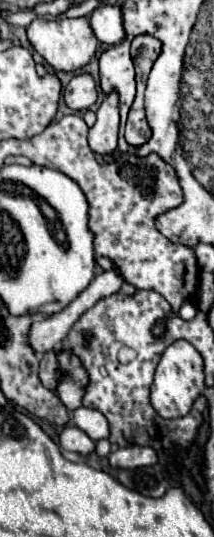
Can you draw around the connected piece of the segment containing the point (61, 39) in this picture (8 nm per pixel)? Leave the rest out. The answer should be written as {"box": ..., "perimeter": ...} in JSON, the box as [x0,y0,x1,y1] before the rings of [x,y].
{"box":[27,17,97,71],"perimeter":[[[37,17],[27,27],[27,37],[31,45],[43,55],[43,59],[55,69],[55,71],[75,71],[81,69],[91,61],[91,57],[97,51],[97,37],[91,33],[89,17],[77,17],[77,19],[57,19],[47,21],[43,17]]]}

